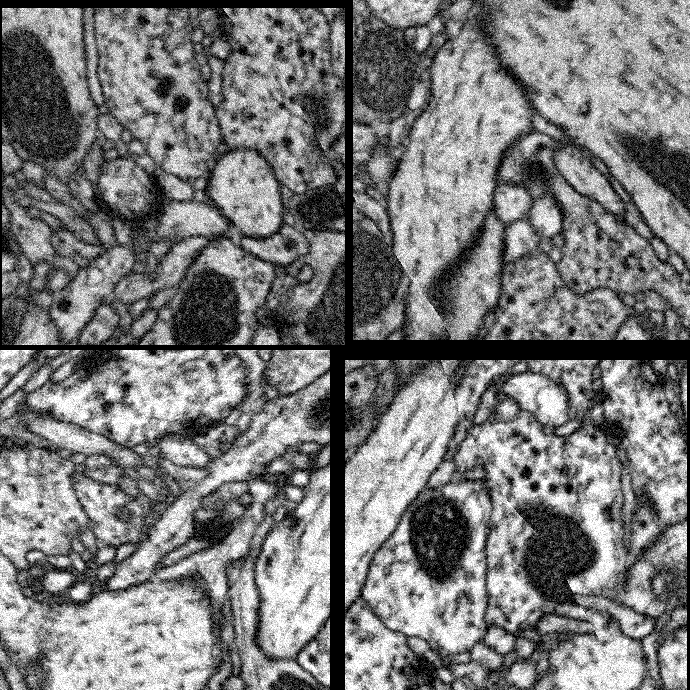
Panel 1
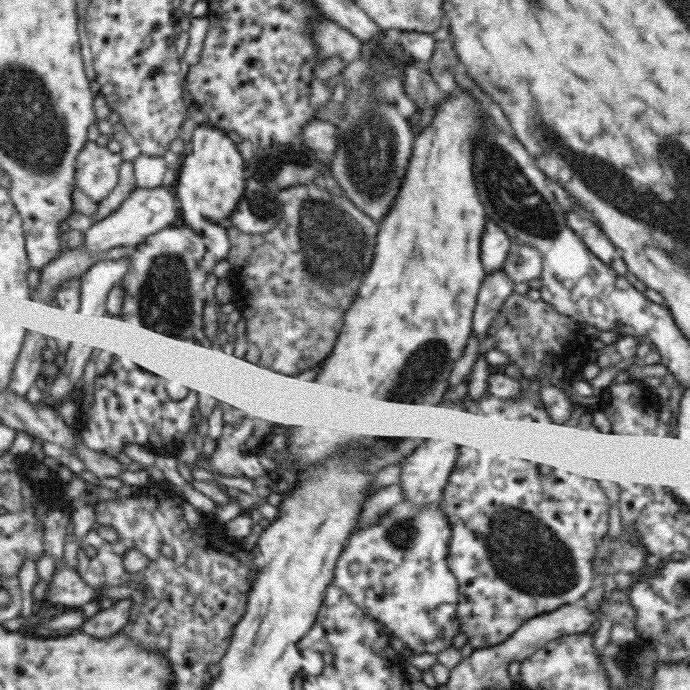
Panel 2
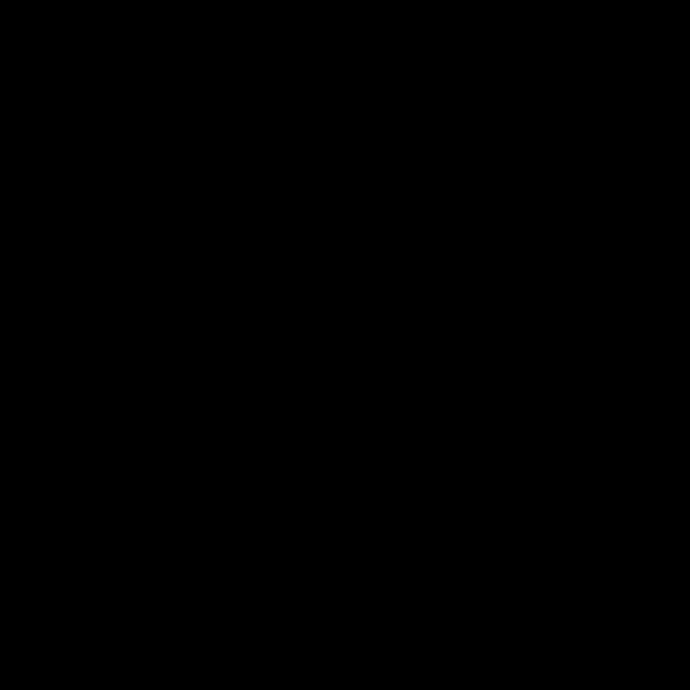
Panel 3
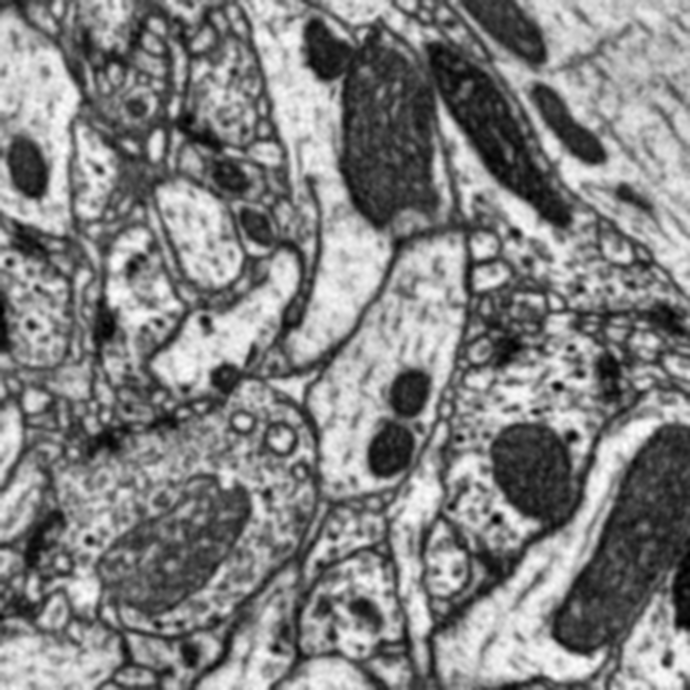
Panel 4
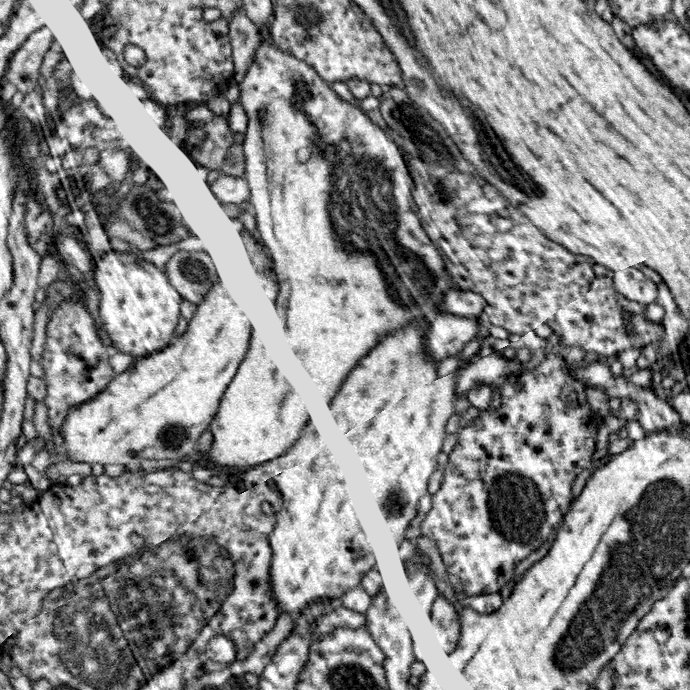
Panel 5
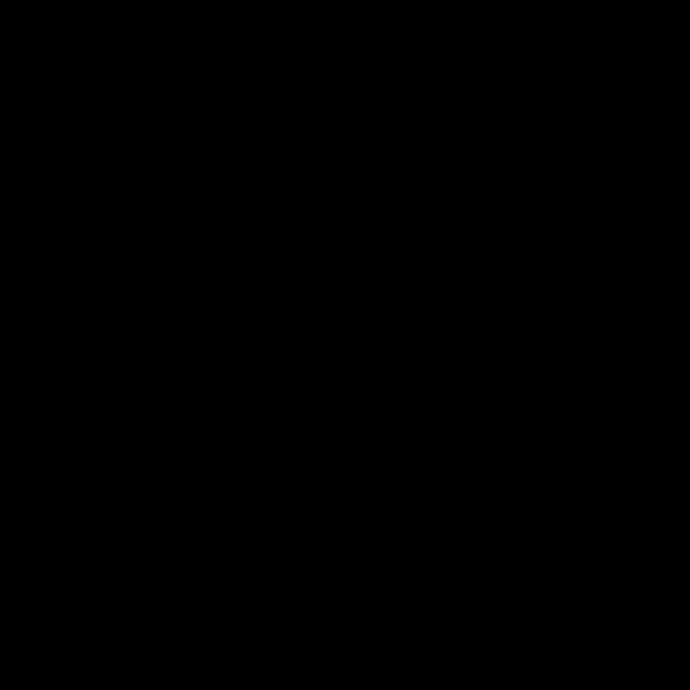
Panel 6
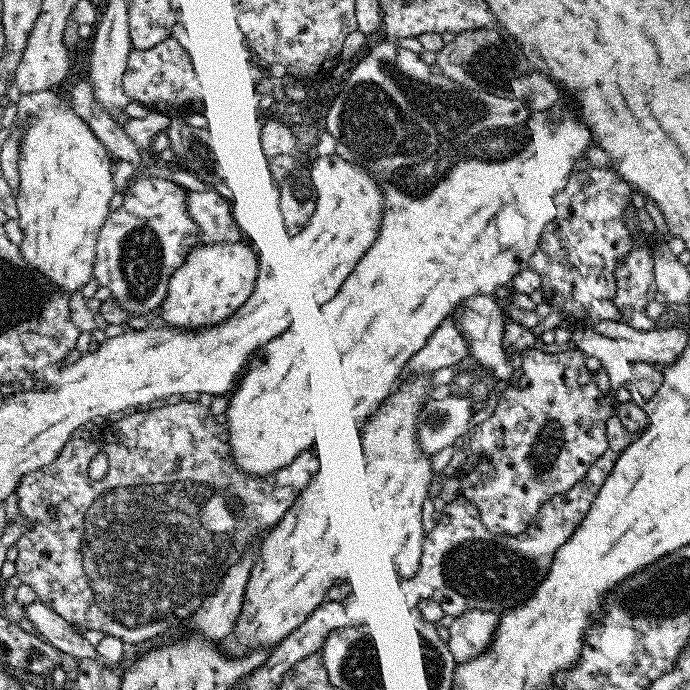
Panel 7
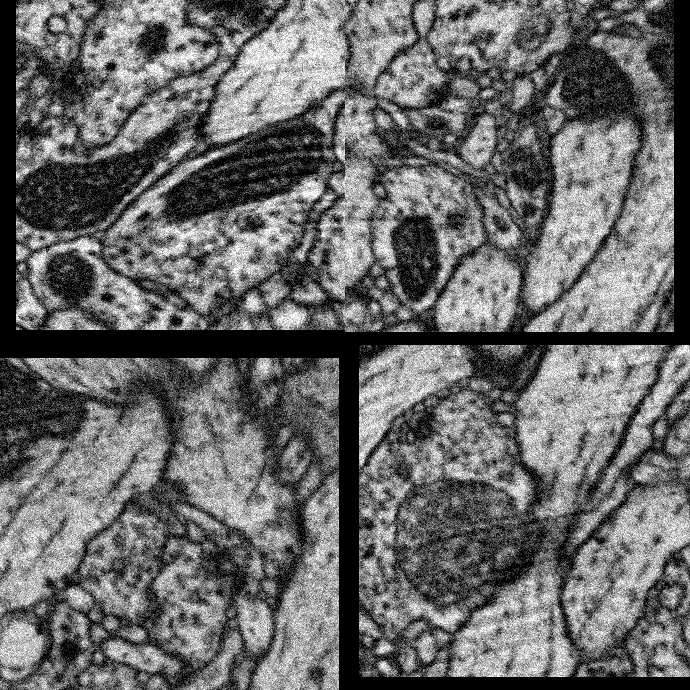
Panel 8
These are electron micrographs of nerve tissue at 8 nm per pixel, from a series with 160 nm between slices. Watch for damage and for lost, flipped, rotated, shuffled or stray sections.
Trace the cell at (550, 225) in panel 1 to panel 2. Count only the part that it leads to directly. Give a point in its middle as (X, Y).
(522, 263)

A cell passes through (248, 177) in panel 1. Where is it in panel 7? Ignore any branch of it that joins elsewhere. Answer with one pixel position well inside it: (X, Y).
(213, 287)

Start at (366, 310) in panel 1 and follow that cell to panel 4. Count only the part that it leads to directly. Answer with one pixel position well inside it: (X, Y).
(302, 229)

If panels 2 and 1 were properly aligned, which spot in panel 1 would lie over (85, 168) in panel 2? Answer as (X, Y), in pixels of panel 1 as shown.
(107, 173)

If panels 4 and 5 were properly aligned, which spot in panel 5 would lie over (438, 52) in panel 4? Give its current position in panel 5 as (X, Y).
(399, 141)

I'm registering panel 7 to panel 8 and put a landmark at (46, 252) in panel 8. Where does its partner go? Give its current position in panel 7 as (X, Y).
(466, 626)

